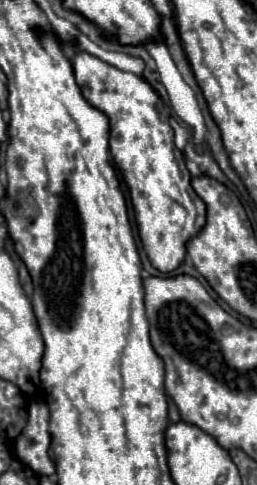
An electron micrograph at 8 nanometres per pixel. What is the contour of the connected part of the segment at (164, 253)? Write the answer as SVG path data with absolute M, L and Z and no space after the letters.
M85 50L75 52L73 70L85 100L109 118L111 156L129 186L143 248L157 270L171 272L185 258L185 242L203 228L205 204L193 192L185 158L173 142L169 108L141 76L123 72Z

